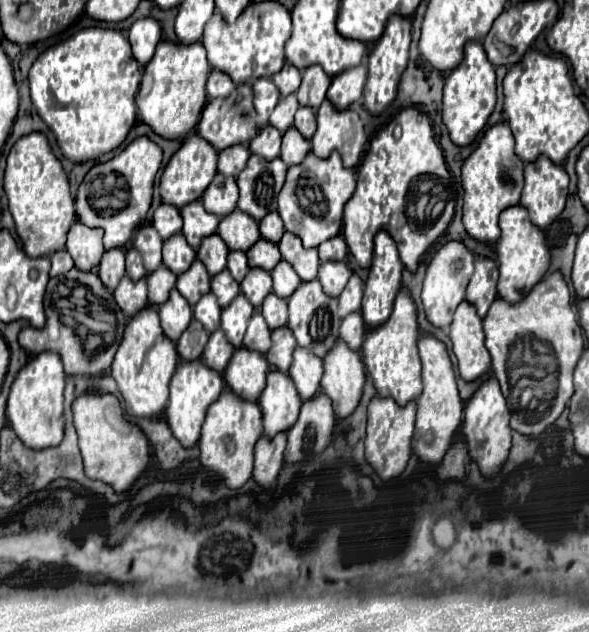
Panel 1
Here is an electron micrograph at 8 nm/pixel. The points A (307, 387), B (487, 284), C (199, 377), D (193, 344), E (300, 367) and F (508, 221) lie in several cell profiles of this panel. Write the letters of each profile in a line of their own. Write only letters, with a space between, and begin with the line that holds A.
A E
B
C
D
F

